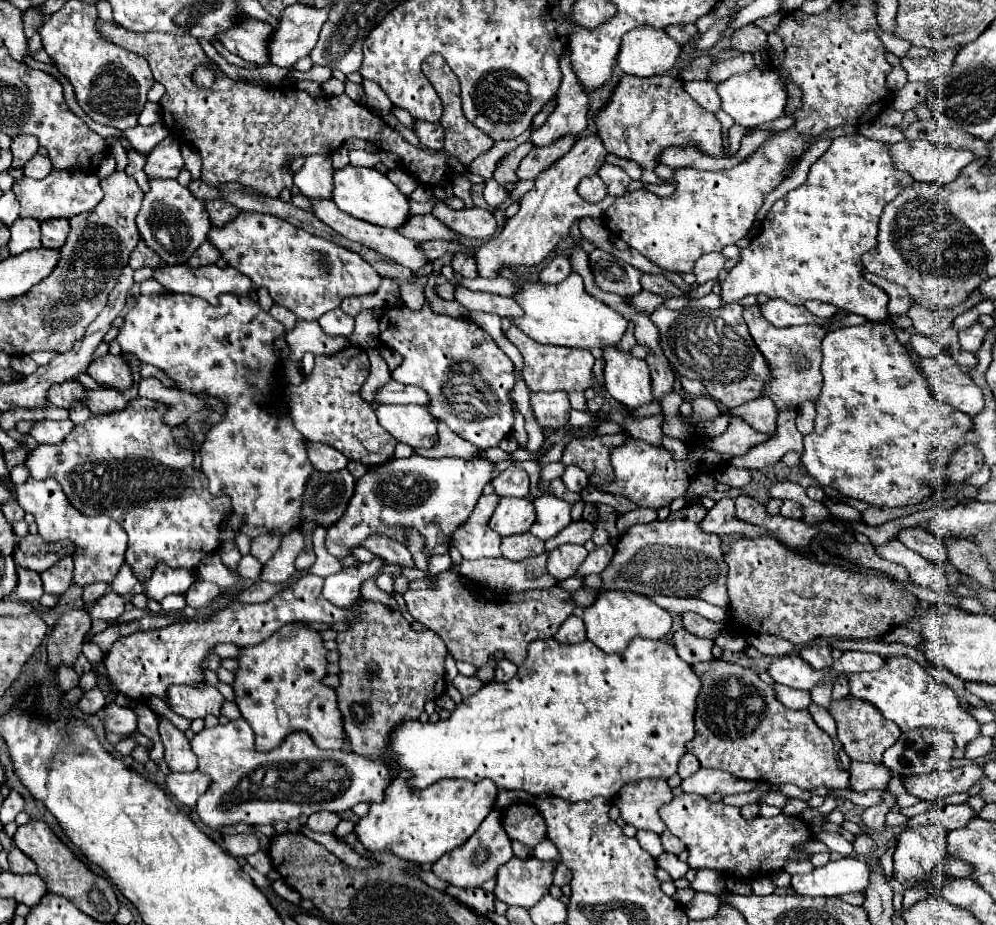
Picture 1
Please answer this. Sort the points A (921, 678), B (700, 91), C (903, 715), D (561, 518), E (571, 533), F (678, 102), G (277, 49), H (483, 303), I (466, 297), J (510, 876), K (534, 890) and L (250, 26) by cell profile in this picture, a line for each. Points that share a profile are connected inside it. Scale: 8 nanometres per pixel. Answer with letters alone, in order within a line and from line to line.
A C
B
D
E
F
G
H I
J K
L

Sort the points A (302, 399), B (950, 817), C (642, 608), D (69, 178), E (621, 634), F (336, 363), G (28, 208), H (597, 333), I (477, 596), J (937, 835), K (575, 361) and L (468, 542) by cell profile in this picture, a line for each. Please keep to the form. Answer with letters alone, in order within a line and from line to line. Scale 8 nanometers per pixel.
A F
B
C E
D G
H
I
J
K
L

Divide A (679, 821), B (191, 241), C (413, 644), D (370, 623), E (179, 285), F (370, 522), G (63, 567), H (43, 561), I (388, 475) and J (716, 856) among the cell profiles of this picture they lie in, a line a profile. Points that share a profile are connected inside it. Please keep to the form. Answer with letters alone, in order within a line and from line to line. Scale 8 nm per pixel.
A J
B
C D
E
F I
G
H

